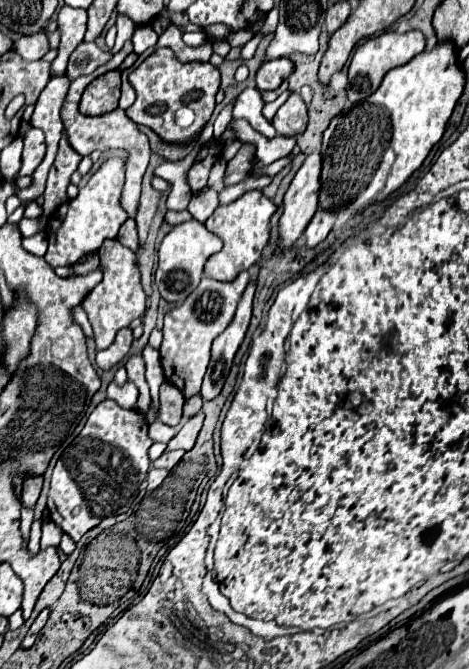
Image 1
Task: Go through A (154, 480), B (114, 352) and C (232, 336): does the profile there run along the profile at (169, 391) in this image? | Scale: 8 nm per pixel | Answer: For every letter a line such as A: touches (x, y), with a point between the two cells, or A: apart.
A: apart
B: apart
C: apart

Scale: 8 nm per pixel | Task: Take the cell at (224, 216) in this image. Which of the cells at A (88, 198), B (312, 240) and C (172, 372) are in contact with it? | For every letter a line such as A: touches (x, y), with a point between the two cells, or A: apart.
A: apart
B: apart
C: touches (222, 280)

